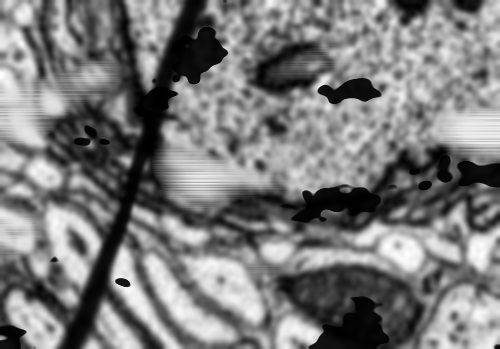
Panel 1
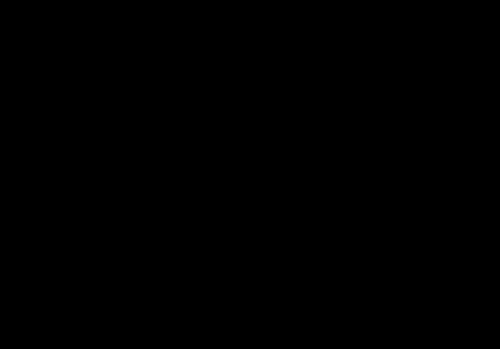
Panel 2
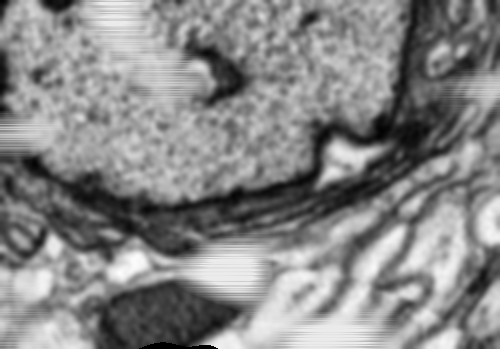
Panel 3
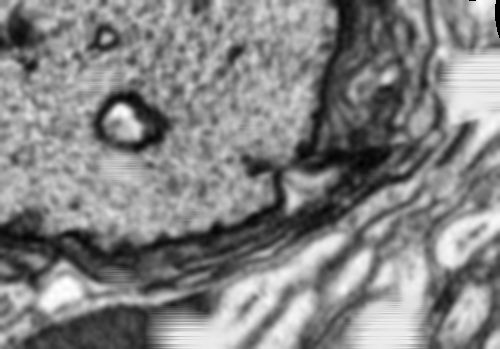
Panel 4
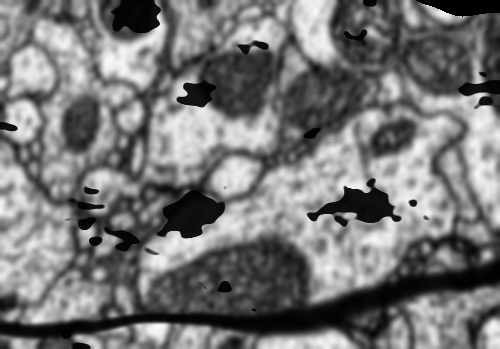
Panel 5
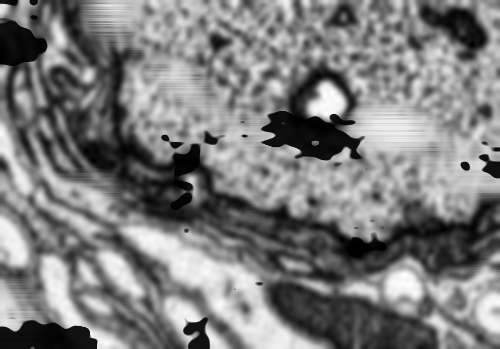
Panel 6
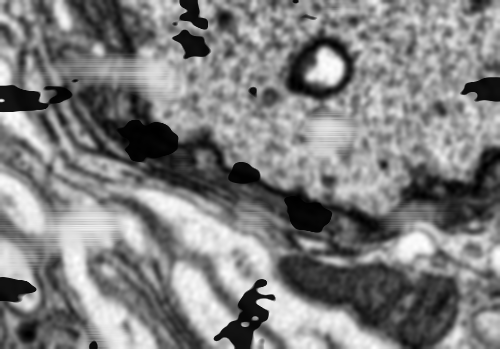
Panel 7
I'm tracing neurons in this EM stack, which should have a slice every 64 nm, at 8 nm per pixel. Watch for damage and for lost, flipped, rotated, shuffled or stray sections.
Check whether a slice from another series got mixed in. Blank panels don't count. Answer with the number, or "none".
5

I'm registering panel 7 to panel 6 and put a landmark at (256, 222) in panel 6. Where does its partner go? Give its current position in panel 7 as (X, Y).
(272, 201)

